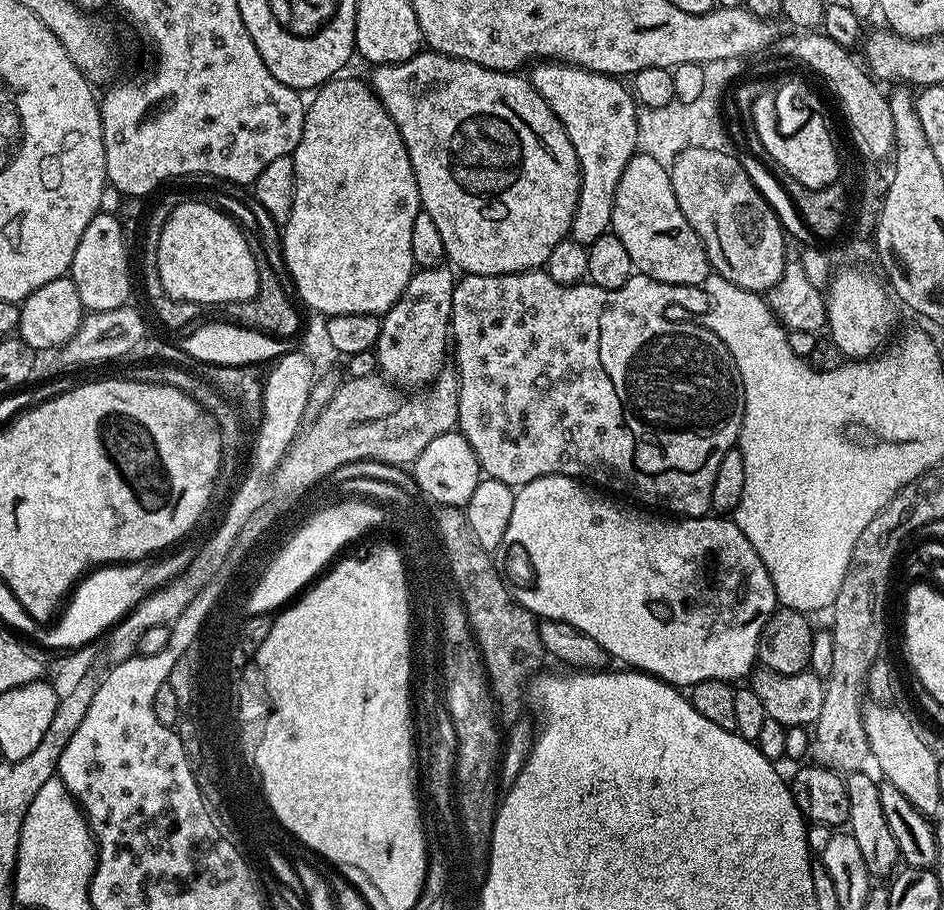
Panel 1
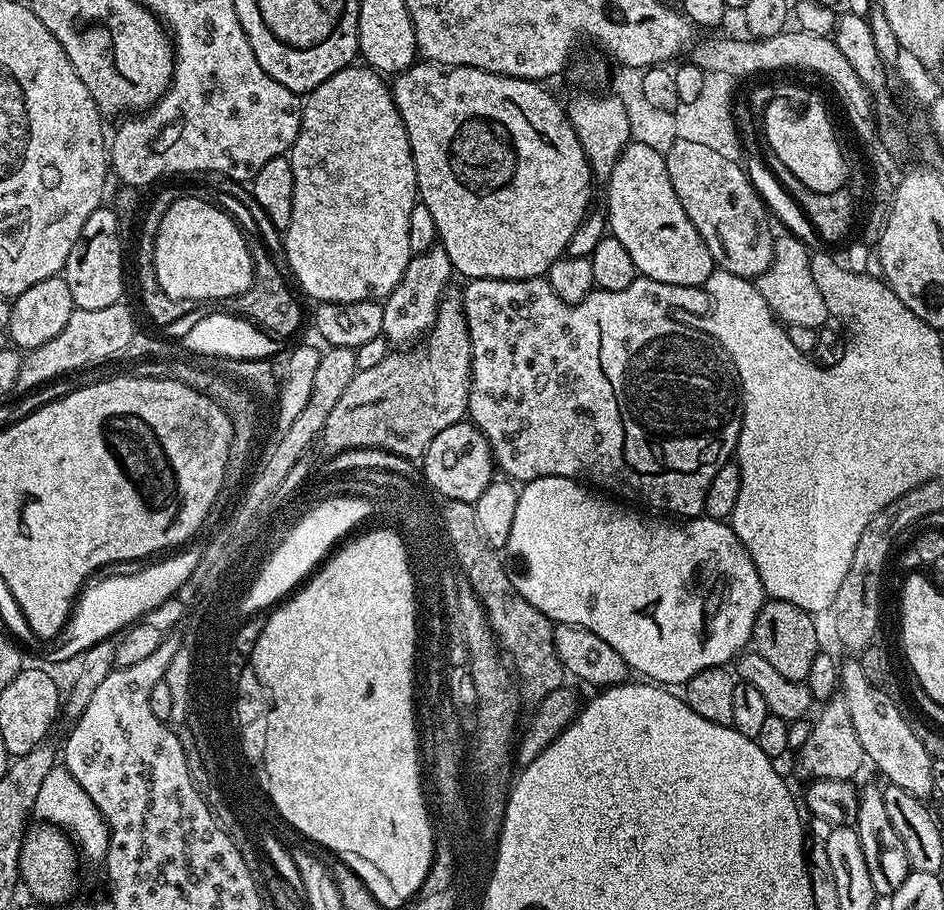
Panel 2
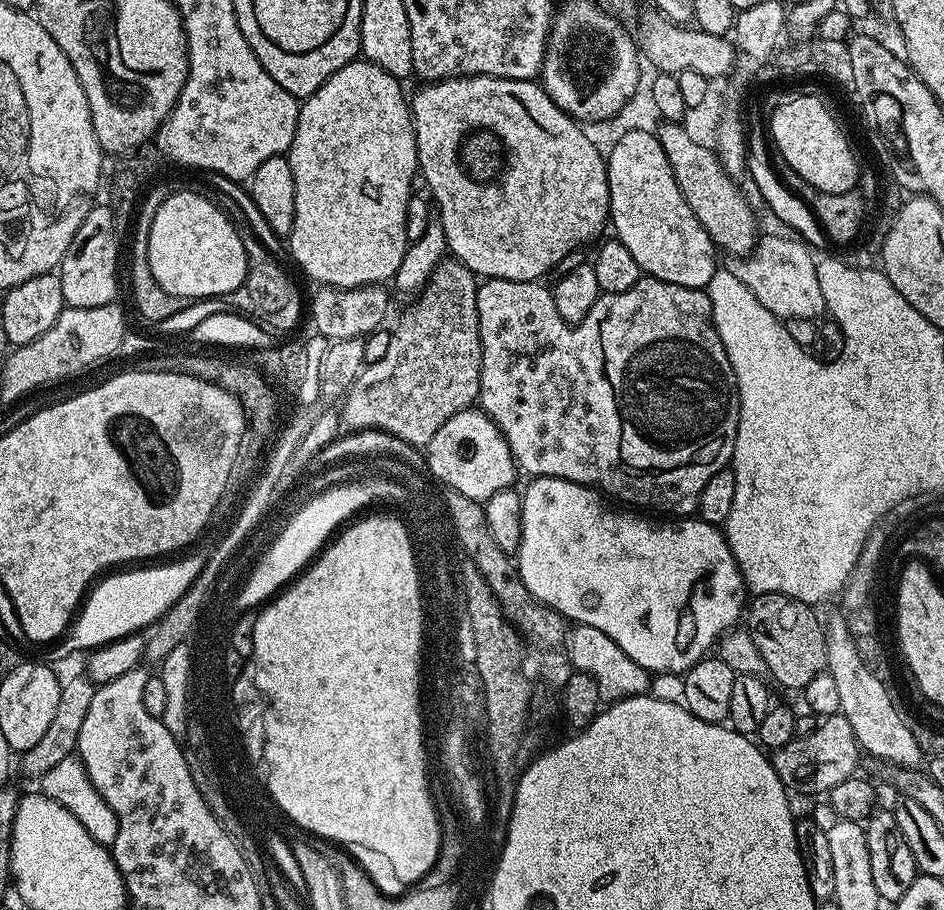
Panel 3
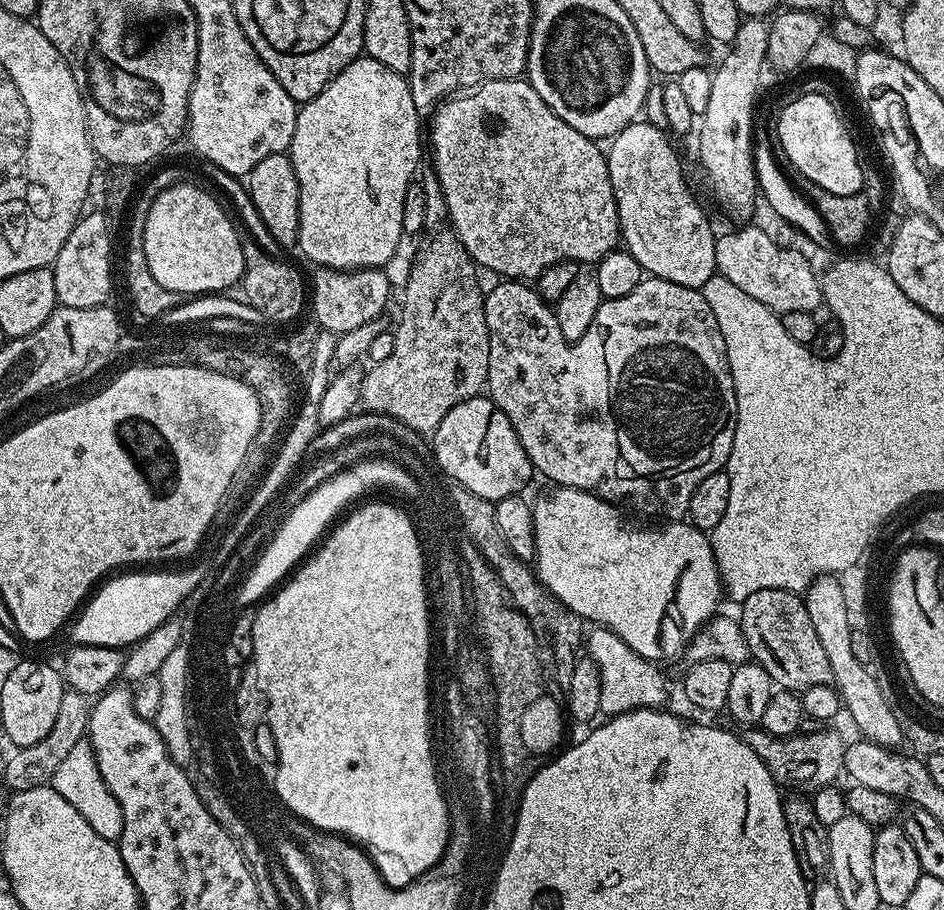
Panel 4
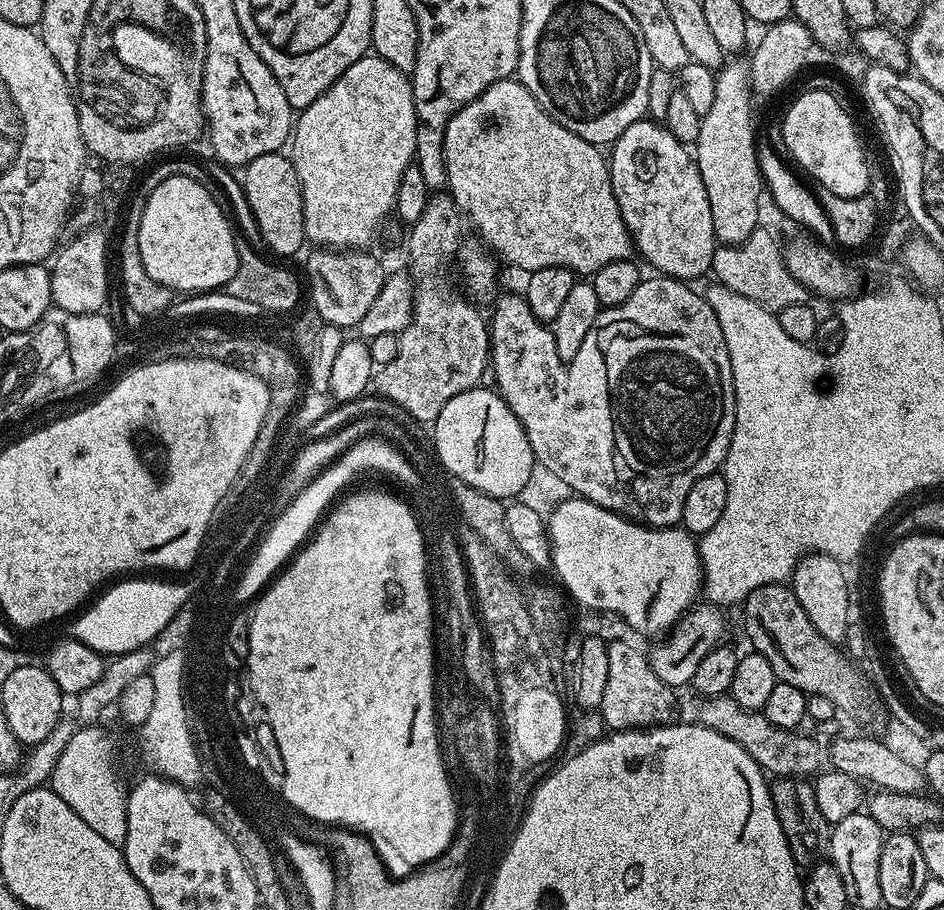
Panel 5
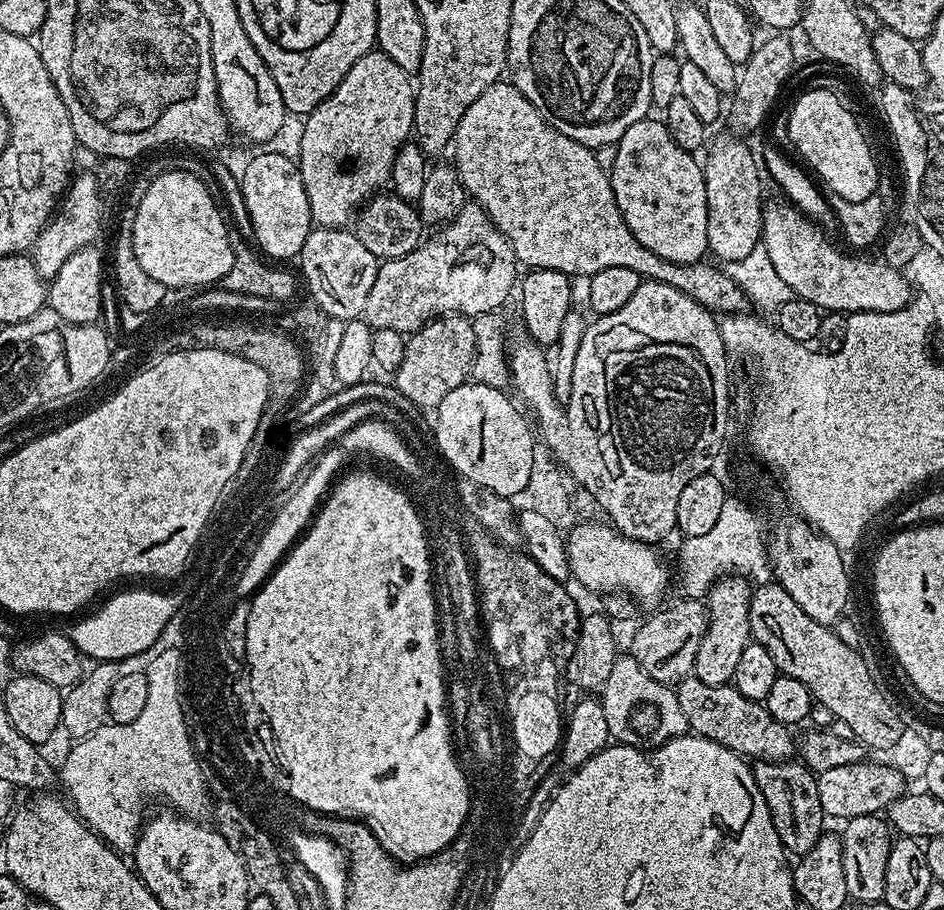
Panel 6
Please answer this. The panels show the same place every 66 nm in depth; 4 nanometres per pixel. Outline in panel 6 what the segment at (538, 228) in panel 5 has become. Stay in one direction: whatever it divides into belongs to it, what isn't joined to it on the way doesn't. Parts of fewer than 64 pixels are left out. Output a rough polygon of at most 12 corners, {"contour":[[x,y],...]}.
{"contour":[[511,82],[456,127],[465,193],[529,269],[623,266],[713,314],[750,301],[626,226],[611,175]]}

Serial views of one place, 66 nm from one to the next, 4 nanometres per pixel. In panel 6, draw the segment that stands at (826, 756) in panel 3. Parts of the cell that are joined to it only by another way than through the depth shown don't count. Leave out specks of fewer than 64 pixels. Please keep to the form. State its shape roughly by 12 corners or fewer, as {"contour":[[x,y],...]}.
{"contour":[[732,684],[675,685],[695,735],[745,758],[791,760],[789,725]]}

